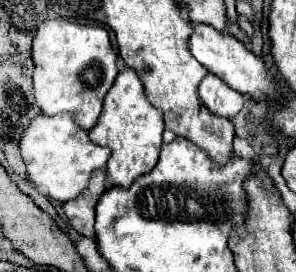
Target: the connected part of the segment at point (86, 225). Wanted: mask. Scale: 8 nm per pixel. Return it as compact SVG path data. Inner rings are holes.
M96 170L96 174L92 174L88 188L84 190L84 194L80 194L76 200L70 200L64 204L64 214L70 220L72 228L88 238L94 238L94 214L96 214L96 204L98 198L102 196L102 192L106 190L104 186L104 172Z

